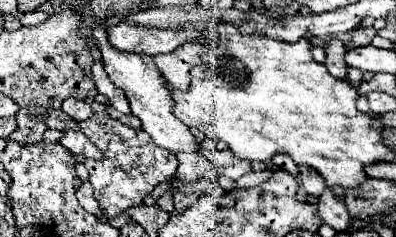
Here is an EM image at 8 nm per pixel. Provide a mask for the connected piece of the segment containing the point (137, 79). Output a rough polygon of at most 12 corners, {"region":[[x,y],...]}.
{"region":[[93,27],[101,61],[153,143],[195,151],[151,55],[117,51]]}

